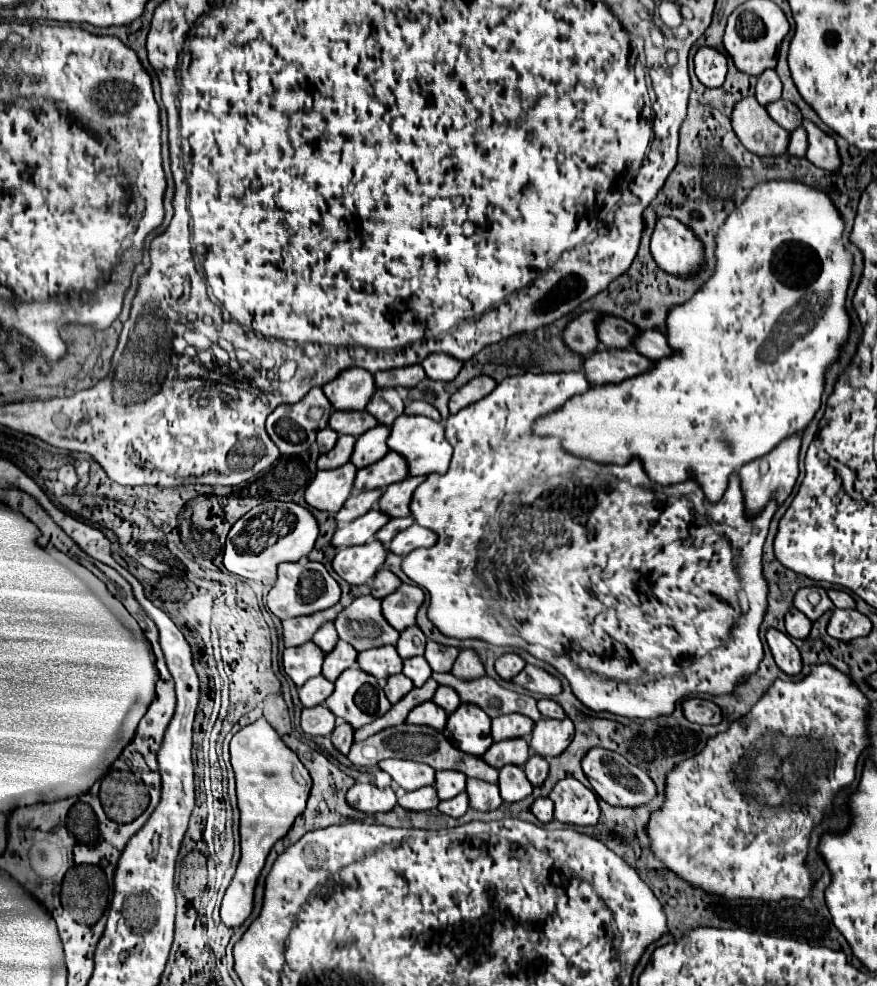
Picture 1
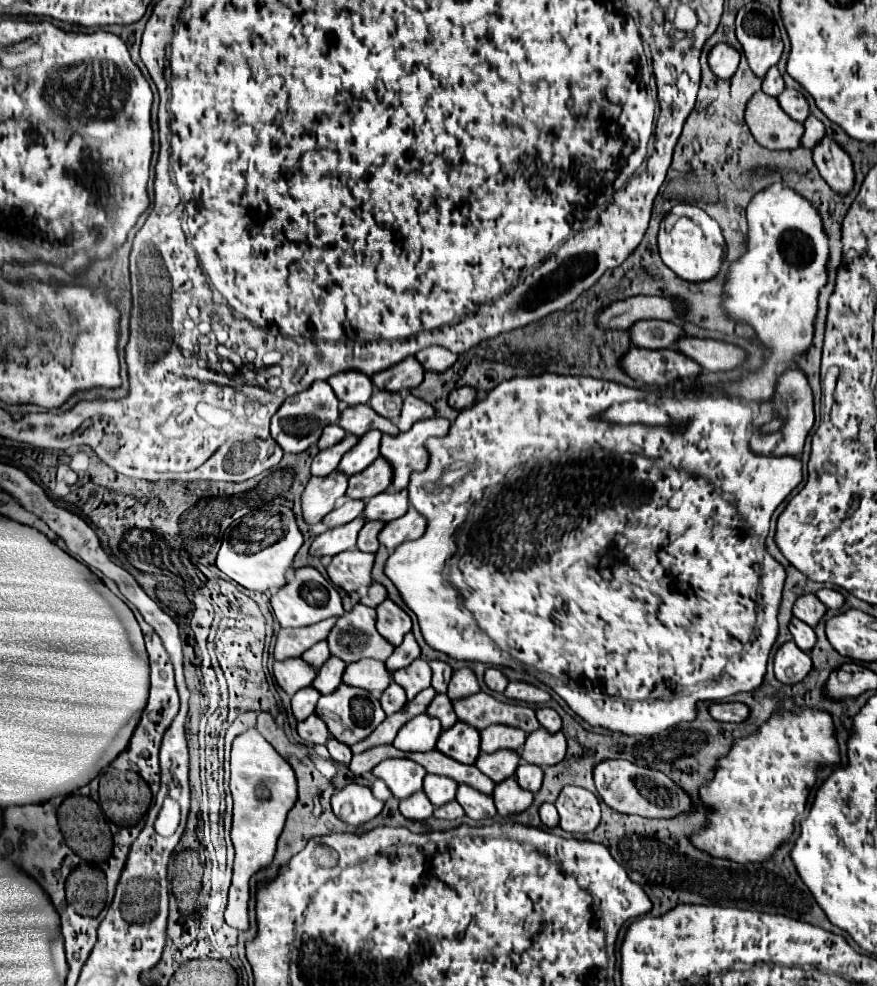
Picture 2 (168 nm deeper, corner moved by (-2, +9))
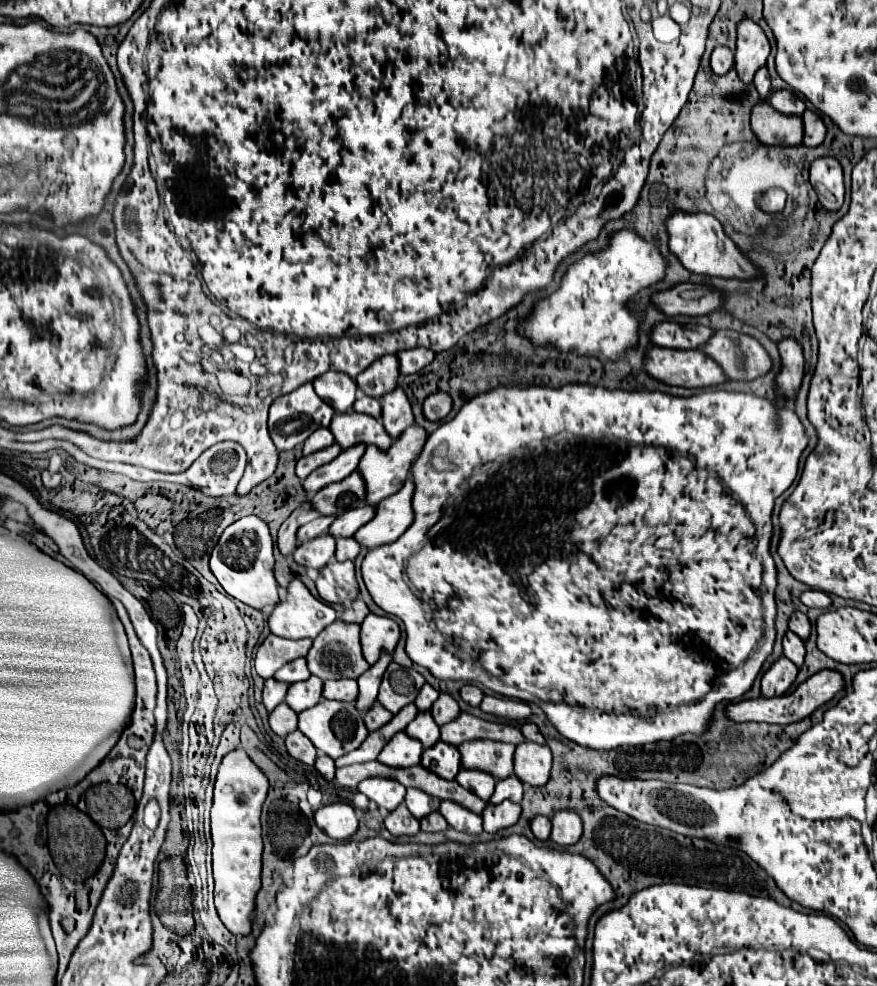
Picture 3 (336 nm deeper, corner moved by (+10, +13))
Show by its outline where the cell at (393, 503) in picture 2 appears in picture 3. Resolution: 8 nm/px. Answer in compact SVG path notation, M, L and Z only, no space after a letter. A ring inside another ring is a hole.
M361 505L359 509L351 509L347 513L343 513L343 517L337 517L333 521L333 525L329 527L329 533L333 533L335 537L349 537L353 535L359 527L363 527L365 523L369 523L375 517L375 509L377 505Z

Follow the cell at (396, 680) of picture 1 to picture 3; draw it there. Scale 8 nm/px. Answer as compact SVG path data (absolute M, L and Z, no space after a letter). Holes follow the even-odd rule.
M375 701L375 705L371 709L367 709L365 713L365 725L369 731L375 731L379 727L383 727L387 721L391 721L393 713L389 709L383 709L383 705L379 705L379 701Z

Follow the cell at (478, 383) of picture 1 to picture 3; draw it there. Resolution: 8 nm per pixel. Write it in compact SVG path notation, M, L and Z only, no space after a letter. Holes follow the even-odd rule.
M433 393L425 399L423 403L423 413L429 421L439 421L439 419L445 419L451 411L451 395L449 393Z

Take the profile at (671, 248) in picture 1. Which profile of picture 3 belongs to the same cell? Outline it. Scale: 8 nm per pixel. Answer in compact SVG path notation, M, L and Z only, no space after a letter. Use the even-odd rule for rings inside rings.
M677 209L667 219L667 235L669 235L669 251L679 259L679 263L689 273L707 277L739 277L739 279L749 279L757 275L755 267L747 261L747 257L723 233L721 223L709 213L685 213Z

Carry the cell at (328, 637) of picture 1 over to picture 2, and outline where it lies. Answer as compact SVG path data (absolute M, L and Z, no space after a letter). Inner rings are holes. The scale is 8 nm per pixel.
M327 641L315 645L315 649L309 649L307 653L303 653L303 661L309 663L313 669L319 669L325 661L329 659L329 653L327 653Z

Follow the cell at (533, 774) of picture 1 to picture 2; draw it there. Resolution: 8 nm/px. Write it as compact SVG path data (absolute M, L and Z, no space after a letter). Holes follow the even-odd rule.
M521 765L521 767L517 767L515 777L517 777L517 783L521 789L537 793L541 787L543 769L535 769L535 765Z

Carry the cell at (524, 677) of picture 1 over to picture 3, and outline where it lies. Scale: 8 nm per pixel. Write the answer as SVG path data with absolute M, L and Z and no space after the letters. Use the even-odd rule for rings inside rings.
M485 695L485 699L481 701L481 709L485 713L491 713L501 719L509 719L509 721L525 721L531 715L531 705L527 701L509 699L501 695Z

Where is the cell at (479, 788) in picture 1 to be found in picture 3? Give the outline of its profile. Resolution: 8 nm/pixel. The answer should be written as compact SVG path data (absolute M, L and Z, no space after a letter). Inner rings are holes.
M441 801L439 811L443 817L447 817L447 823L457 831L467 831L467 833L483 831L483 817L471 813L471 809L463 809L455 801Z

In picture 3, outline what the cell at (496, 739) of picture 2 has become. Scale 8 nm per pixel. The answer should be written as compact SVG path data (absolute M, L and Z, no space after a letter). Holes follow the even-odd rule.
M467 741L465 745L459 745L461 767L481 769L495 775L495 779L505 779L513 773L513 751L515 745L501 741Z

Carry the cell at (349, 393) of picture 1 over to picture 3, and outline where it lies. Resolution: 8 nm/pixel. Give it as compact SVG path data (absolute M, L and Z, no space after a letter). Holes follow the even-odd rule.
M323 373L313 381L315 393L327 401L335 411L343 413L355 403L357 383L347 373Z

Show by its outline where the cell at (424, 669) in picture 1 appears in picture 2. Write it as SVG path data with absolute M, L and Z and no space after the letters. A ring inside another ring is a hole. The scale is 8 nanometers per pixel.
M415 659L407 669L399 669L399 673L393 673L393 681L405 689L407 699L411 701L419 691L431 685L431 667L423 659Z

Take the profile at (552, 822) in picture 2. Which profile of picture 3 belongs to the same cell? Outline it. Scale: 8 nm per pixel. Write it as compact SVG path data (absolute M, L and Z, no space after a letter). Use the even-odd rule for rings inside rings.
M533 817L531 821L531 831L537 839L541 841L547 841L549 839L549 833L551 833L551 821L547 817Z

